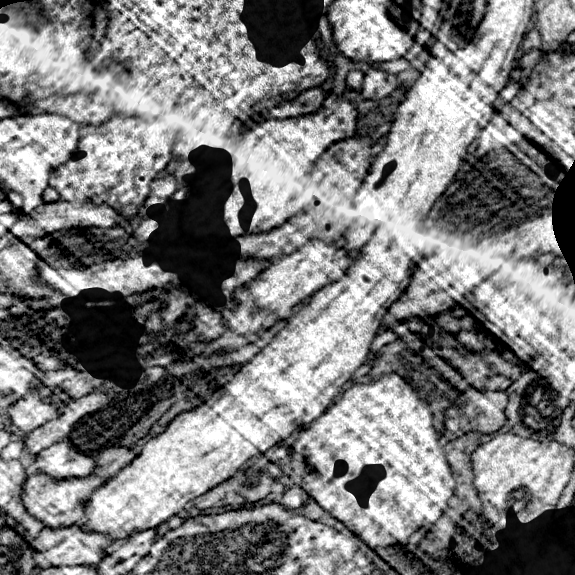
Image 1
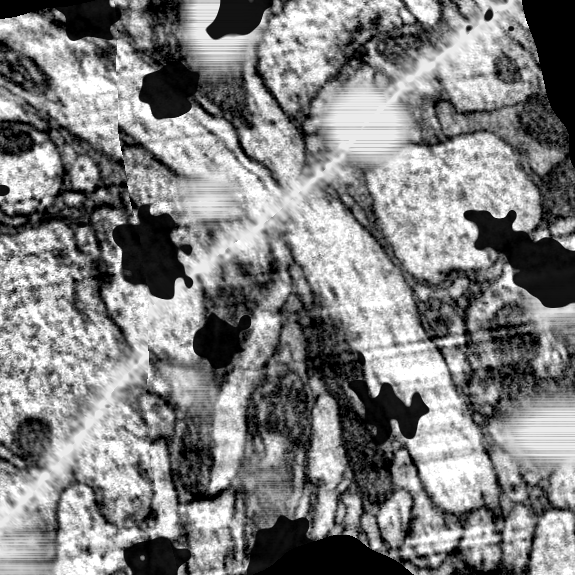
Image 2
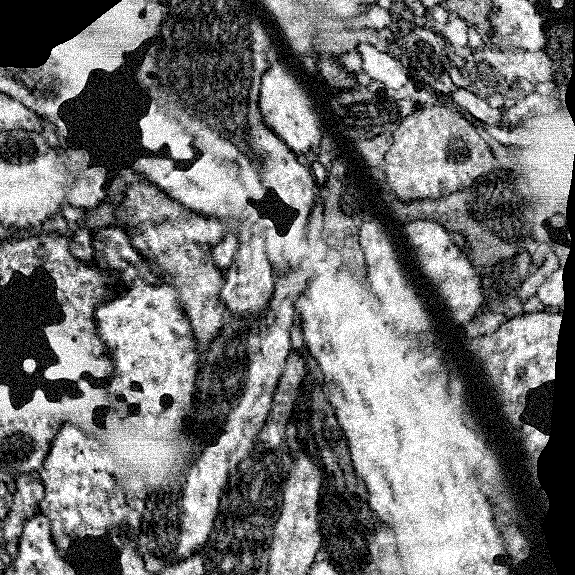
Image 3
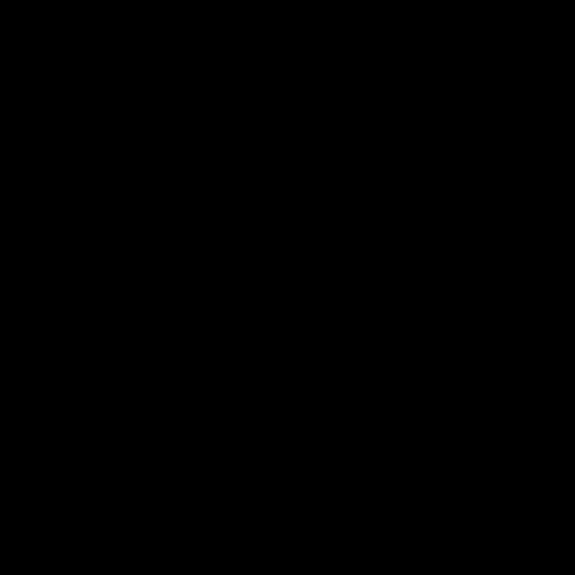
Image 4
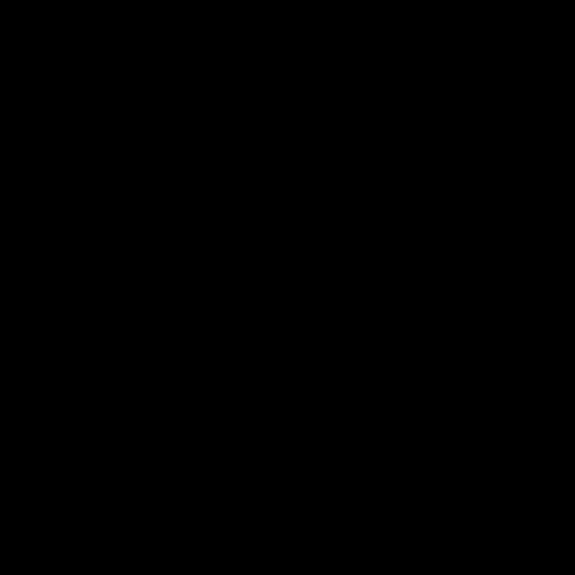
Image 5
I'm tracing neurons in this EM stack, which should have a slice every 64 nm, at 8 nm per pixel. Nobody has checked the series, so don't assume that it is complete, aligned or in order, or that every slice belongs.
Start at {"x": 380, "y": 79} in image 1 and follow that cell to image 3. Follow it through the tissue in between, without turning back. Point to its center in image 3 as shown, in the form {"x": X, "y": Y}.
{"x": 89, "y": 191}

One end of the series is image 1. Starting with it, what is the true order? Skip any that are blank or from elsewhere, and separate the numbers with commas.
1, 2, 3

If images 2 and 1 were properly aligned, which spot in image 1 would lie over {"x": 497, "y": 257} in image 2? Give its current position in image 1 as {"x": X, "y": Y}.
{"x": 332, "y": 518}

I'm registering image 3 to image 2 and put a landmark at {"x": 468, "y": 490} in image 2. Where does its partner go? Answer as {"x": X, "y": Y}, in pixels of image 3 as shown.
{"x": 460, "y": 563}

